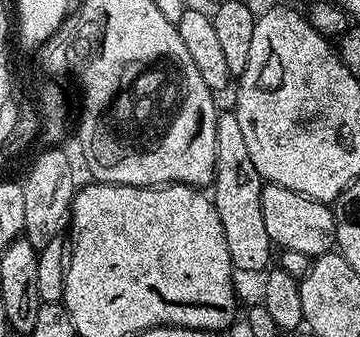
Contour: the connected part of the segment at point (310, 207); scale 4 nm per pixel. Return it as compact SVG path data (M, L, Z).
M266 183L261 190L263 224L274 245L283 250L301 252L308 258L330 253L337 242L336 211L324 202L311 200L281 185Z

